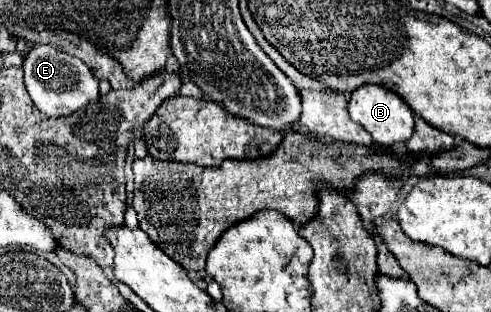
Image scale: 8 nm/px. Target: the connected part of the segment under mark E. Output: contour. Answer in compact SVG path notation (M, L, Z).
M33 46L23 60L23 72L25 86L35 106L49 118L71 116L83 106L95 104L99 100L99 80L93 76L87 64L53 46Z

